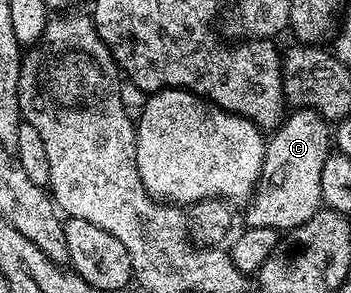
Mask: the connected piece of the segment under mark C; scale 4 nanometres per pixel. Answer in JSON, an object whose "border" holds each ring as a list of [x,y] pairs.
{"border":[[[298,108],[269,135],[262,174],[245,207],[247,227],[272,228],[289,232],[302,226],[320,209],[322,201],[322,173],[326,158],[332,153],[332,126],[316,110]]]}

